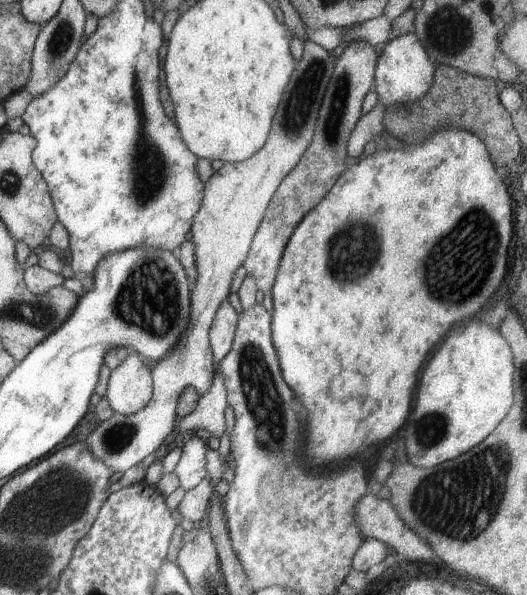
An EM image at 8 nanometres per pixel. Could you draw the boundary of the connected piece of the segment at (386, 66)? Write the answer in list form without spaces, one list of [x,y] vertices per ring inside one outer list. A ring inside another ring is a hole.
[[[416,34],[398,36],[386,44],[384,52],[378,56],[375,69],[376,94],[385,107],[406,103],[408,106],[420,100],[434,82],[436,64],[426,54],[422,42]]]

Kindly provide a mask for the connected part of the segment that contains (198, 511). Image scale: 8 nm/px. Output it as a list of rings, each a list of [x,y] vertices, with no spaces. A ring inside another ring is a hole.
[[[209,477],[202,478],[198,486],[186,491],[177,508],[178,512],[193,523],[202,521],[207,516],[206,510],[214,489],[214,482]]]

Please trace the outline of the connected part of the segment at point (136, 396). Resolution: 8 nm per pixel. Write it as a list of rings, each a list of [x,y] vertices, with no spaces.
[[[132,354],[111,370],[104,398],[114,413],[129,416],[150,402],[152,384],[150,368],[137,354]]]

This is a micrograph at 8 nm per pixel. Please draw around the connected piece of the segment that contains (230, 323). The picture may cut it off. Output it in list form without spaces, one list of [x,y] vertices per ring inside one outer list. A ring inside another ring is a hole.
[[[226,298],[216,310],[212,326],[208,330],[210,348],[216,362],[222,361],[222,358],[232,349],[238,322],[239,316]]]

